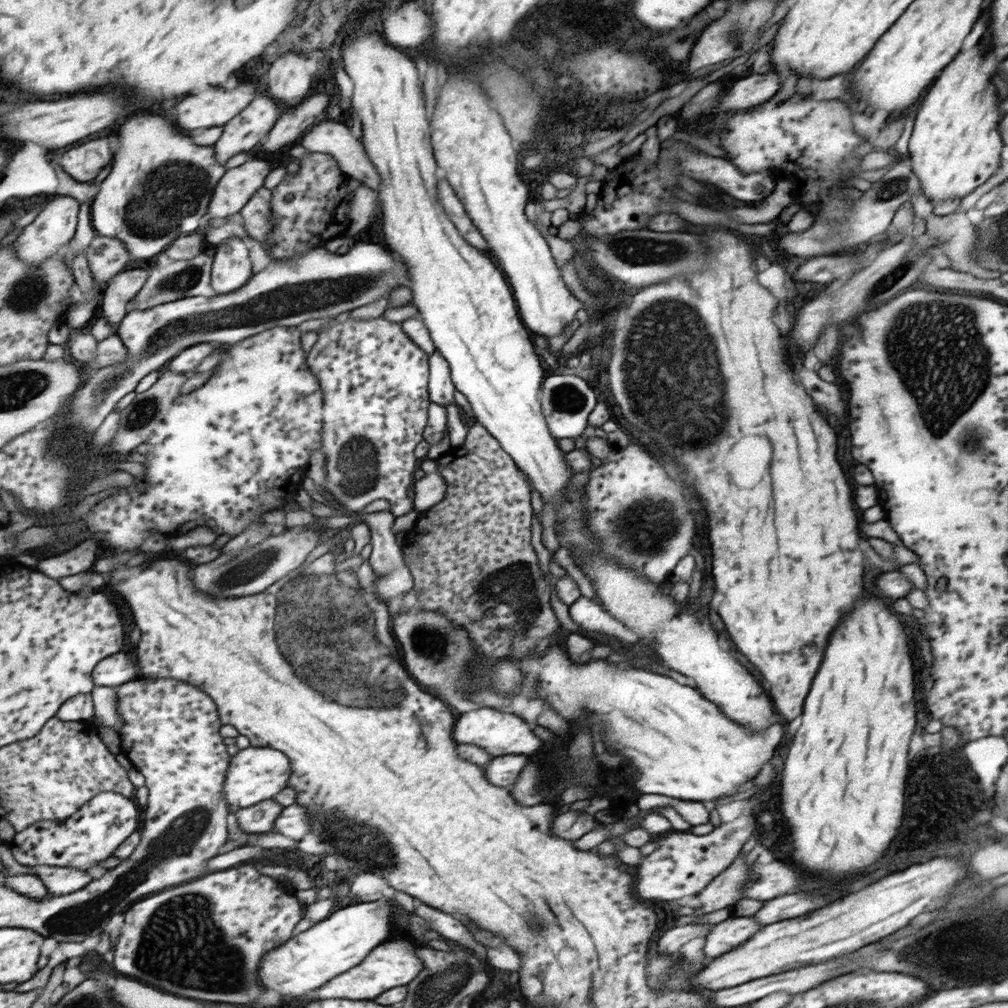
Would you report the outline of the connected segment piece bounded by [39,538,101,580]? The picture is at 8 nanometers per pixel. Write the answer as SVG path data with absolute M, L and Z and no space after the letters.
M95 538L83 542L81 546L77 546L71 552L65 552L61 556L53 556L49 560L39 562L39 570L43 574L49 574L51 578L67 578L73 574L81 574L87 572L95 566L97 562L97 550L99 550L99 542Z

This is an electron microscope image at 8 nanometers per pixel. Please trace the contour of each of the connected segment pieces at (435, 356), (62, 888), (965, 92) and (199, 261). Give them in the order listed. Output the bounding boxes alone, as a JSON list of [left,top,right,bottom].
[[428,349,454,407],[31,866,94,896],[907,46,999,203],[128,254,214,312]]

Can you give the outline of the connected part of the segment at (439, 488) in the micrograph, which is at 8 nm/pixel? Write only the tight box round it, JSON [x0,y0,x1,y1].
[413,458,447,512]

